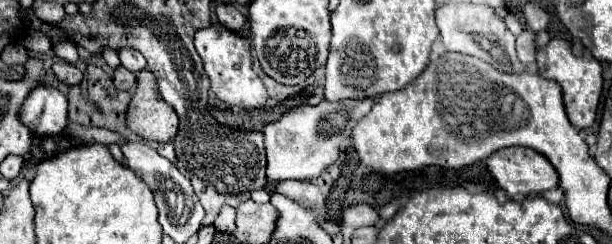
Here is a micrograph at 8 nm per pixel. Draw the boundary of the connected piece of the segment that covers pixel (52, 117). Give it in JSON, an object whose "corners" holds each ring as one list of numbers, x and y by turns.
{"corners":[[36,84,24,98,18,116,34,136,58,136,68,122,68,100,58,88]]}

